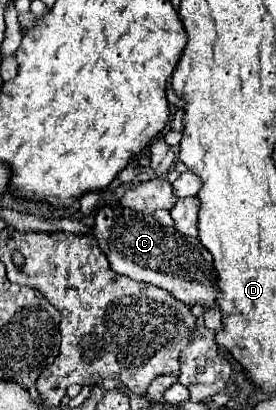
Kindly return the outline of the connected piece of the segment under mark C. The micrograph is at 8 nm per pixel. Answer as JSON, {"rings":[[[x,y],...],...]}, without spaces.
{"rings":[[[101,207],[95,215],[93,237],[107,255],[111,269],[119,275],[167,289],[175,299],[189,307],[201,305],[203,309],[217,309],[217,271],[211,253],[197,237],[185,237],[173,227],[159,225],[151,215],[145,217],[145,213],[125,207],[123,211]]]}

